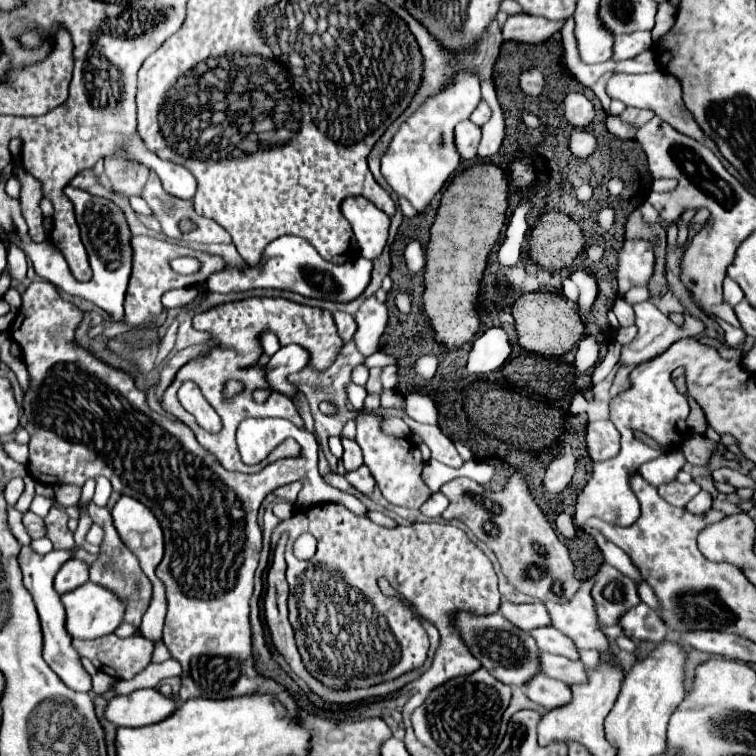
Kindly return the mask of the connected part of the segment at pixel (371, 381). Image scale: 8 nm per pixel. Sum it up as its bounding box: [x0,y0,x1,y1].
[366,367,382,393]

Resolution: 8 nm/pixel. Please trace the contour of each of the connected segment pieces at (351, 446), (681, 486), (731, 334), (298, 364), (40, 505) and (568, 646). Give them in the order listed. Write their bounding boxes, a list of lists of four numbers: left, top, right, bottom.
[[342,439,364,471],[658,479,700,507],[709,316,744,347],[264,345,308,397],[30,495,54,517],[530,627,578,659]]

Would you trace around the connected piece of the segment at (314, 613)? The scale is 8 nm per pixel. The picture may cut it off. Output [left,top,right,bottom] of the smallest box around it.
[270,503,500,695]

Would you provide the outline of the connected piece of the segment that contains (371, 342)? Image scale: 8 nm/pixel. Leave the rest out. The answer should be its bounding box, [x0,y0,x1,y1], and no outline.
[354,297,388,357]

